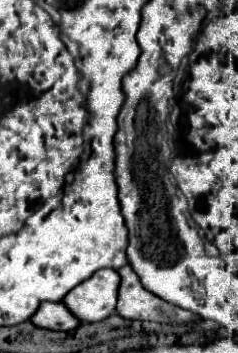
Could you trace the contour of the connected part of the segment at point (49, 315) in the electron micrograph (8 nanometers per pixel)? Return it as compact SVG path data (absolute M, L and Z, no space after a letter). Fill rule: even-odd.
M41 303L37 313L31 317L31 323L51 331L71 331L79 325L79 321L69 309L65 309L63 303Z

